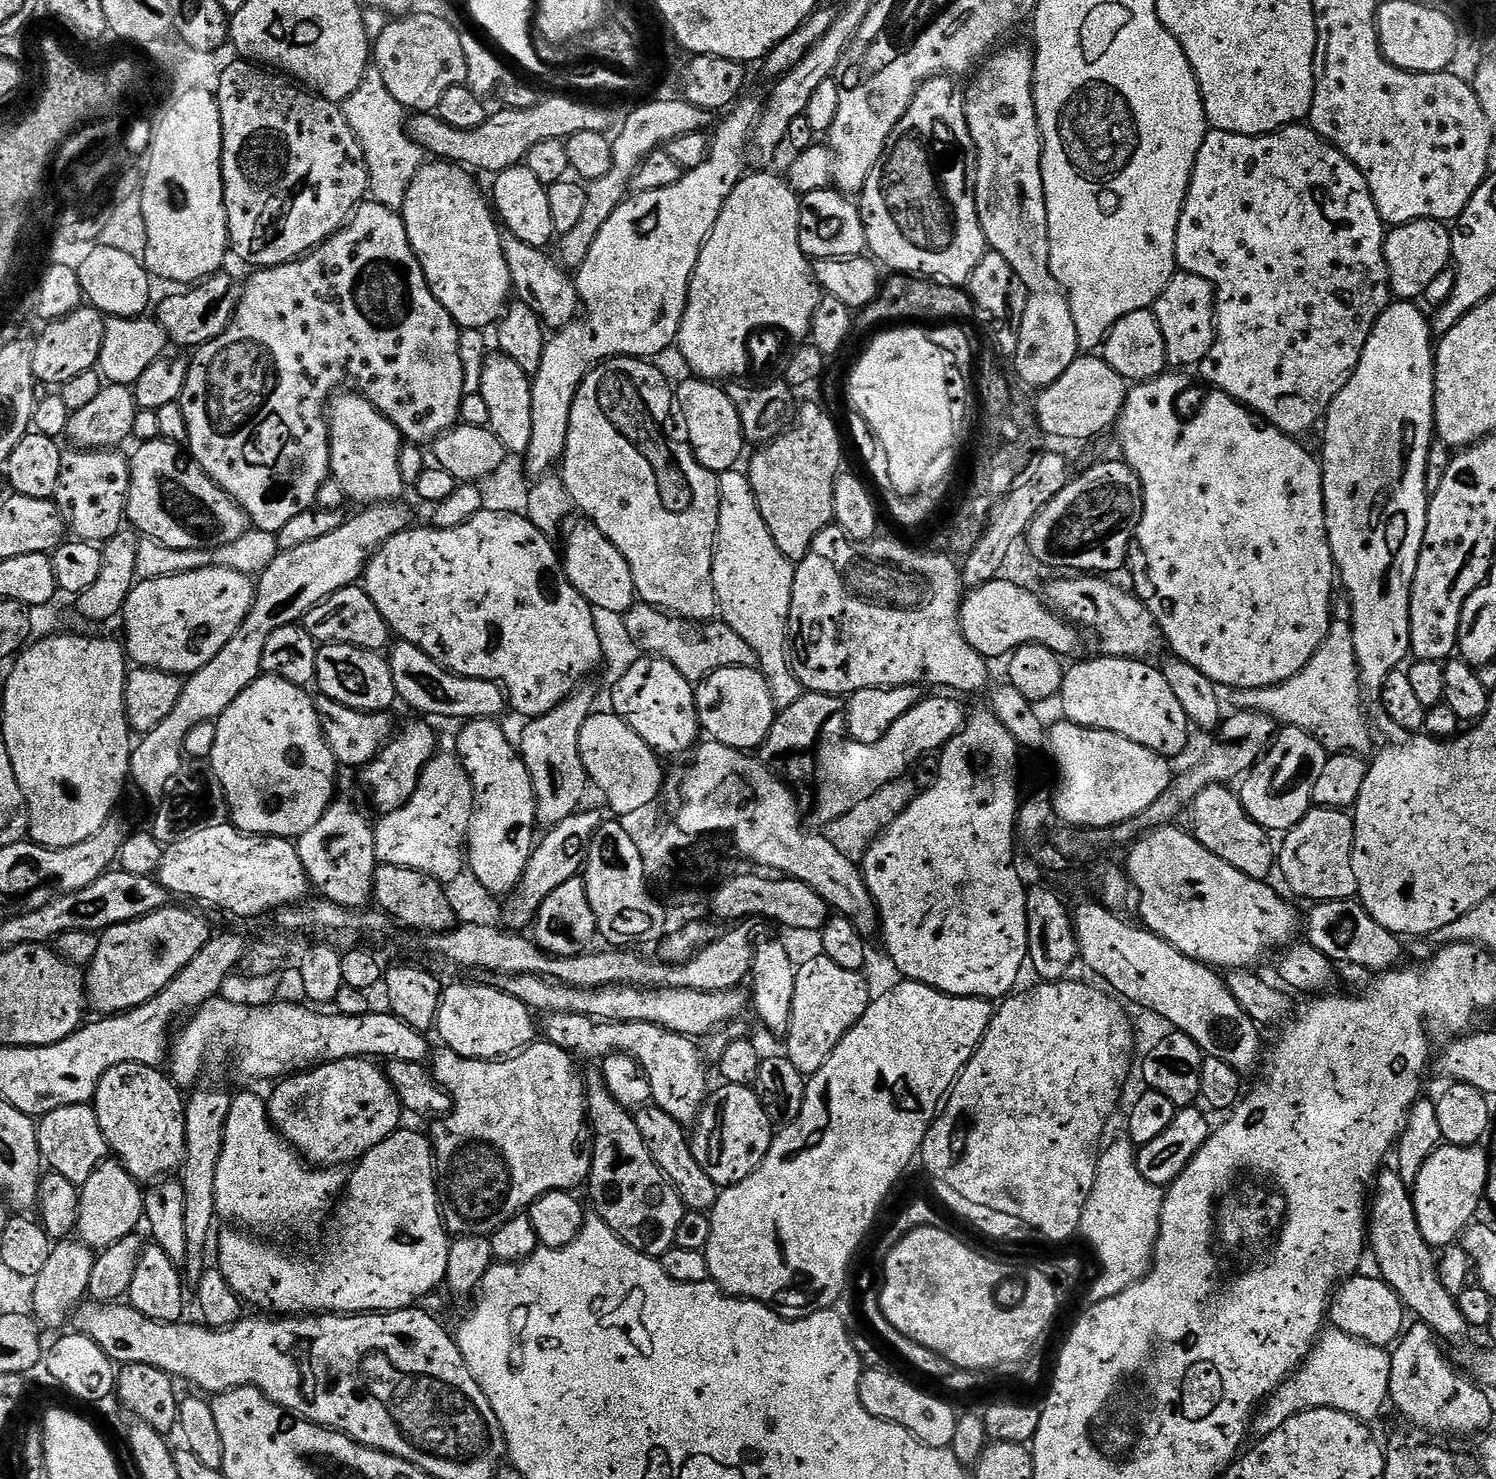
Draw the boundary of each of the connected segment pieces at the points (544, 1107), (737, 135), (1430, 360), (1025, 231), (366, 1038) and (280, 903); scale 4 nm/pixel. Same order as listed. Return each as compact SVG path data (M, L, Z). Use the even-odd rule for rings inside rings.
M533 1042L519 1052L499 1060L471 1060L454 1054L454 1050L443 1046L437 1047L430 1056L430 1073L440 1084L441 1088L448 1091L452 1100L452 1110L447 1116L437 1119L430 1131L432 1141L432 1155L436 1169L436 1187L440 1198L440 1217L444 1219L444 1227L453 1237L458 1236L487 1236L491 1237L510 1218L521 1215L532 1207L539 1196L547 1192L566 1192L576 1190L588 1179L590 1171L590 1156L587 1151L580 1149L580 1139L586 1136L586 1084L580 1081L576 1073L577 1061L569 1053L558 1046L547 1042Z
M747 96L736 101L725 115L729 116L717 126L716 133L711 133L708 156L700 166L687 169L680 180L674 182L674 186L629 195L614 210L614 214L606 218L606 226L598 230L588 252L579 261L580 273L575 273L574 279L582 315L565 328L555 329L545 339L542 362L538 362L538 370L531 377L530 442L528 451L522 456L524 470L529 477L539 478L551 473L552 464L561 463L572 403L588 372L606 360L656 358L652 356L676 344L680 323L688 310L688 287L695 277L696 263L704 251L704 241L711 237L712 227L719 224L721 210L746 172L748 137L762 107L759 99L756 101L754 97Z
M1392 302L1384 309L1384 313L1374 322L1372 332L1366 338L1366 346L1360 355L1358 366L1353 370L1352 377L1338 390L1338 394L1330 402L1328 411L1324 414L1322 429L1324 428L1324 456L1322 467L1324 470L1324 517L1328 531L1328 545L1332 551L1332 561L1336 563L1339 587L1344 587L1348 595L1348 604L1352 607L1350 623L1354 640L1354 654L1356 665L1360 668L1360 686L1365 697L1379 697L1382 682L1393 671L1392 640L1407 642L1410 638L1410 598L1412 597L1412 583L1414 574L1418 570L1418 558L1422 550L1422 542L1426 538L1426 522L1428 521L1428 501L1430 495L1424 488L1427 474L1428 451L1434 441L1434 382L1436 370L1434 367L1434 334L1431 330L1429 317L1423 316L1412 302Z
M1003 48L993 51L979 65L980 73L978 68L971 77L973 80L968 93L963 93L962 99L964 117L968 123L968 138L974 149L974 191L980 225L988 239L989 249L1002 254L1014 274L1024 283L1026 293L1024 313L1020 315L1016 334L1016 372L1022 383L1029 384L1033 390L1039 390L1049 388L1060 378L1076 361L1076 357L1081 355L1082 349L1070 314L1068 296L1052 277L1048 266L1048 219L1040 173L1040 127L1036 123L1036 103L1032 98L1034 56L1029 49L1027 52L1024 48Z
M210 999L196 1009L187 1017L188 1025L180 1033L177 1031L171 1037L170 1051L166 1057L166 1068L170 1073L172 1083L181 1089L188 1090L199 1085L201 1083L200 1075L203 1072L220 1072L223 1068L228 1067L232 1067L244 1080L273 1079L272 1081L275 1081L277 1078L287 1077L293 1070L300 1070L305 1066L333 1064L355 1056L361 1058L384 1056L385 1061L401 1060L415 1064L424 1064L430 1056L427 1040L429 1037L414 1026L402 1022L388 1010L383 1010L384 1012L369 1010L357 1016L341 1016L304 1004L275 1002L276 1004L256 1004L251 1008L248 1004L235 1004L232 1000L220 999Z
M231 822L211 824L205 828L197 826L173 840L164 848L154 878L173 897L189 896L192 900L205 900L236 916L260 916L263 912L271 913L273 910L295 906L310 896L308 875L302 866L300 849L291 839L282 836L254 836L251 832L240 831Z

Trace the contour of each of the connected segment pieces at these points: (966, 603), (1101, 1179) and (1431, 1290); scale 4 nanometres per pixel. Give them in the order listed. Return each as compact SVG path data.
M997 578L971 589L958 605L960 632L966 642L979 656L1007 657L1014 649L1027 644L1046 646L1061 658L1067 658L1080 644L1081 633L1057 612L1052 611L1043 599L1040 600L1028 588L1012 580Z
M1124 1144L1103 1145L1102 1158L1096 1161L1094 1186L1082 1210L1079 1235L1088 1239L1100 1263L1100 1273L1088 1288L1088 1304L1102 1302L1143 1278L1150 1267L1152 1247L1159 1228L1165 1189L1146 1182L1146 1178L1138 1174L1136 1152L1128 1152L1129 1145Z
M1395 1171L1379 1173L1375 1181L1376 1197L1371 1197L1370 1211L1366 1216L1366 1240L1370 1245L1370 1256L1376 1259L1376 1264L1380 1267L1378 1271L1379 1279L1387 1282L1390 1287L1400 1296L1400 1300L1409 1313L1416 1315L1415 1319L1421 1324L1425 1324L1436 1333L1437 1337L1452 1340L1455 1336L1460 1336L1463 1332L1469 1331L1469 1326L1462 1318L1456 1306L1454 1297L1444 1289L1440 1282L1438 1273L1438 1260L1434 1255L1434 1249L1423 1240L1419 1232L1418 1222L1415 1220L1415 1207L1412 1205L1412 1193L1409 1185L1404 1183L1403 1178Z

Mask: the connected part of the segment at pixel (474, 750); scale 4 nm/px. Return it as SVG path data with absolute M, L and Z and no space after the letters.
M470 720L463 725L464 728L456 736L455 755L460 757L466 774L472 783L472 817L468 827L468 839L466 841L466 864L490 890L493 896L504 898L515 890L516 884L526 870L527 862L531 858L534 847L534 838L538 821L536 819L536 795L532 789L532 779L524 765L524 759L520 756L517 745L508 741L508 736L499 728L496 720Z

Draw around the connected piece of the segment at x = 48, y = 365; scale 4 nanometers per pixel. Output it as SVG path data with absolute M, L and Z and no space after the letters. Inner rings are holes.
M81 306L62 318L45 323L44 333L35 337L36 347L33 364L35 379L42 385L59 386L70 382L77 374L86 374L99 365L102 354L105 315L97 308Z

